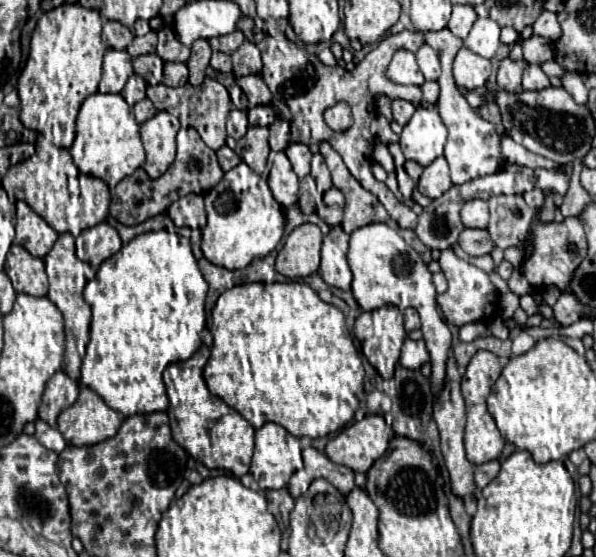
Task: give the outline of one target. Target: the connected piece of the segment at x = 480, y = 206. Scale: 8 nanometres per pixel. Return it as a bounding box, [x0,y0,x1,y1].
[461,200,489,228]

